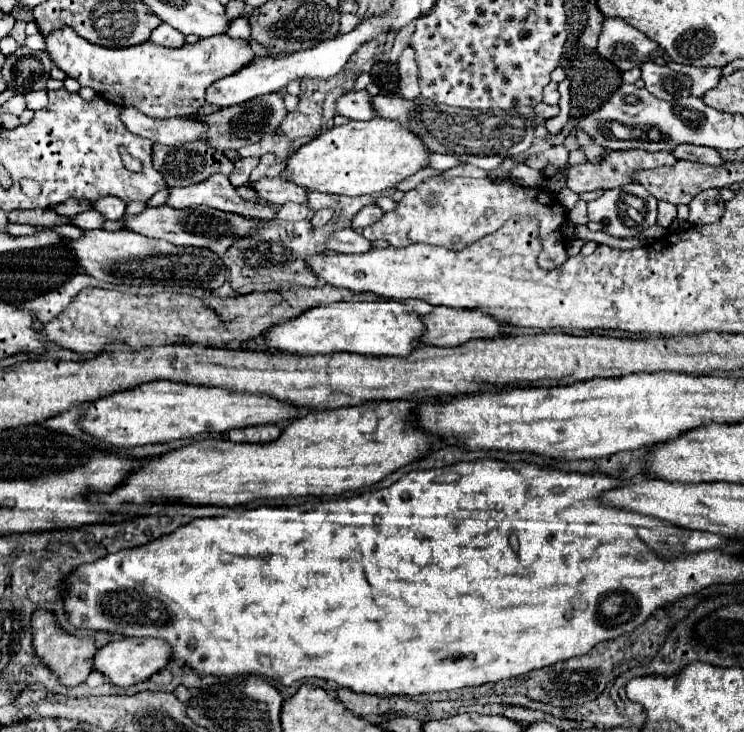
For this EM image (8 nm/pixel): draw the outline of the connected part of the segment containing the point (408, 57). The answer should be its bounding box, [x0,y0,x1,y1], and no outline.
[398,46,420,100]

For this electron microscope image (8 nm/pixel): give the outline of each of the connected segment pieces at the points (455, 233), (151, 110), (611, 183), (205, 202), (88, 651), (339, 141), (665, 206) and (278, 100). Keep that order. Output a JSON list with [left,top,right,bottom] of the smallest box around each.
[[364,178,566,270],[42,26,256,118],[566,150,676,192],[168,174,276,220],[32,610,96,686],[284,116,428,194],[658,202,676,228],[200,92,286,150]]

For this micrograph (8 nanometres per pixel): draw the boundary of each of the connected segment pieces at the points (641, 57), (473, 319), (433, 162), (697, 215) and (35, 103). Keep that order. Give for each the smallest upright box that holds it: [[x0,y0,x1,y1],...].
[[598,16,658,72],[420,306,502,346],[428,154,460,170],[690,188,726,224],[25,90,48,111]]

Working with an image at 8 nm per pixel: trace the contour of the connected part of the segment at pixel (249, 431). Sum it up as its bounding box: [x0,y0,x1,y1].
[226,424,280,442]

